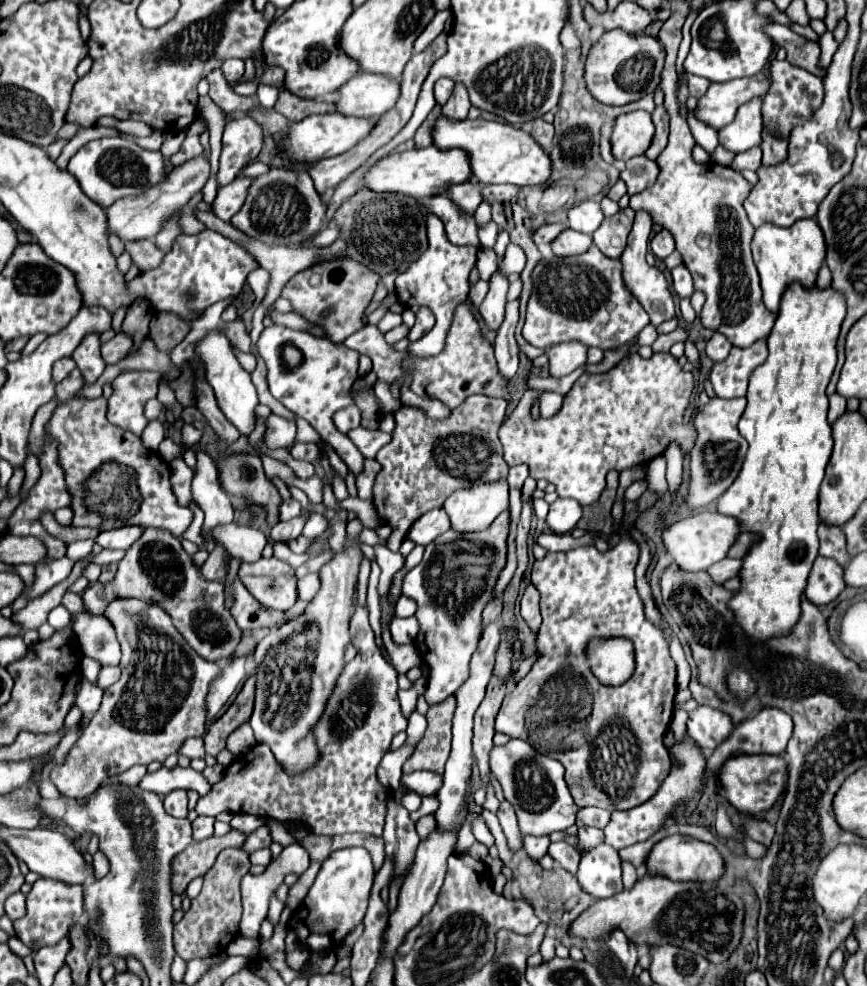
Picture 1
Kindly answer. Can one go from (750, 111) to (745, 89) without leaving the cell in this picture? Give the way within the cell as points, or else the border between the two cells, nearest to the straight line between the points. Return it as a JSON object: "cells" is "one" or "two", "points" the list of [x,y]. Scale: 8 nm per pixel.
{"cells":"two","points":[[718,131],[735,119],[741,104],[749,102],[754,97],[761,97],[763,99]]}

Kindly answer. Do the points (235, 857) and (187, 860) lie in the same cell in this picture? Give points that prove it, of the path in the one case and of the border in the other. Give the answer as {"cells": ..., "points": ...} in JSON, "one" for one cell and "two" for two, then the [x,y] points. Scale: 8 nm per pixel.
{"cells":"two","points":[[203,877],[213,867],[213,864],[216,862],[217,856],[223,850],[232,847],[241,847]]}

